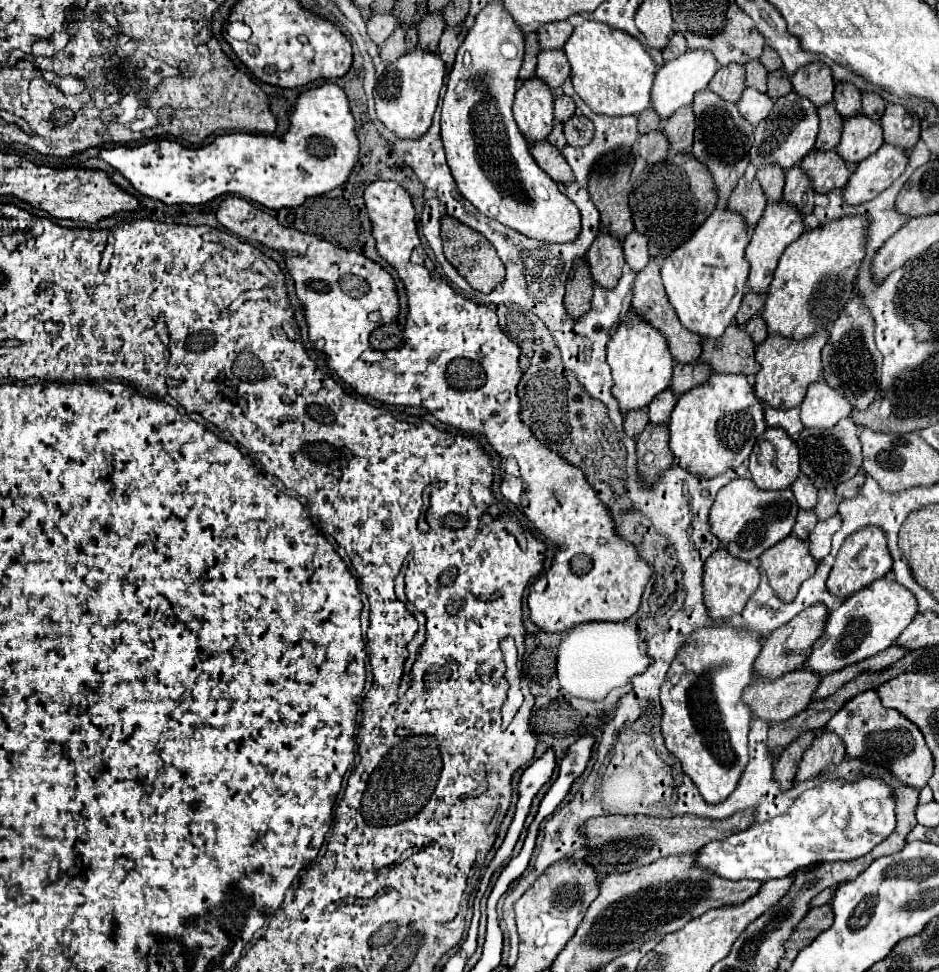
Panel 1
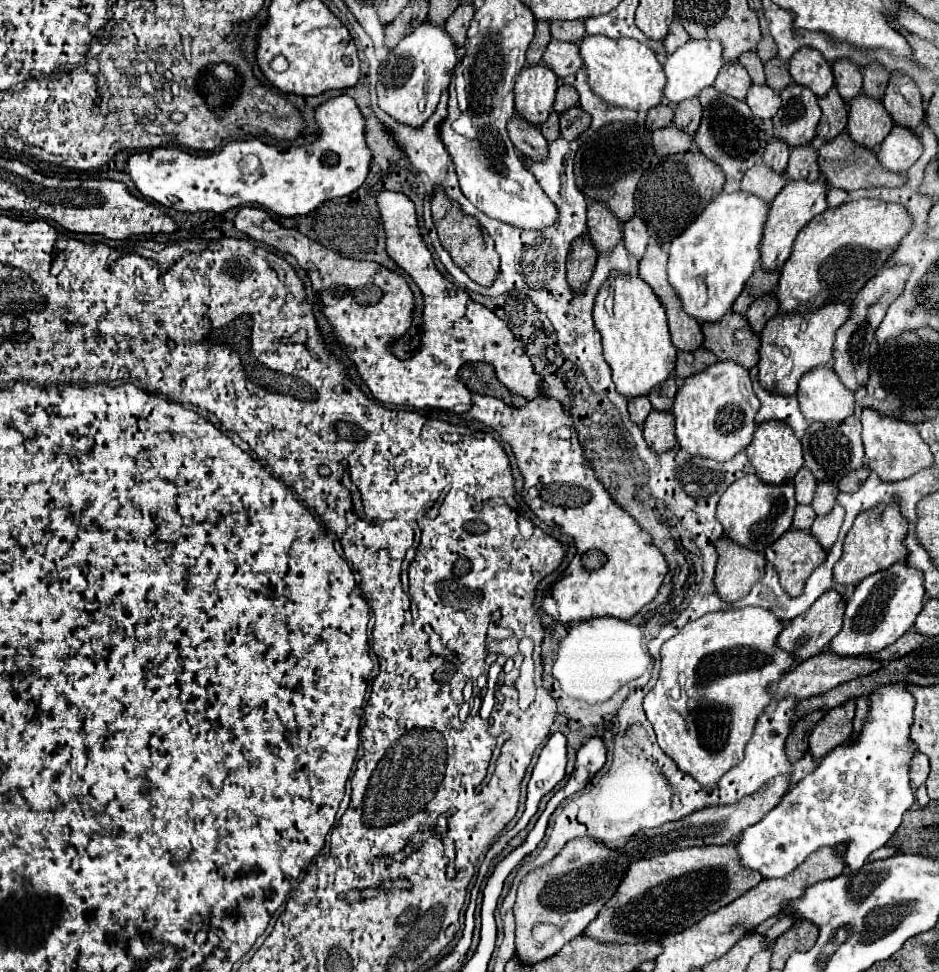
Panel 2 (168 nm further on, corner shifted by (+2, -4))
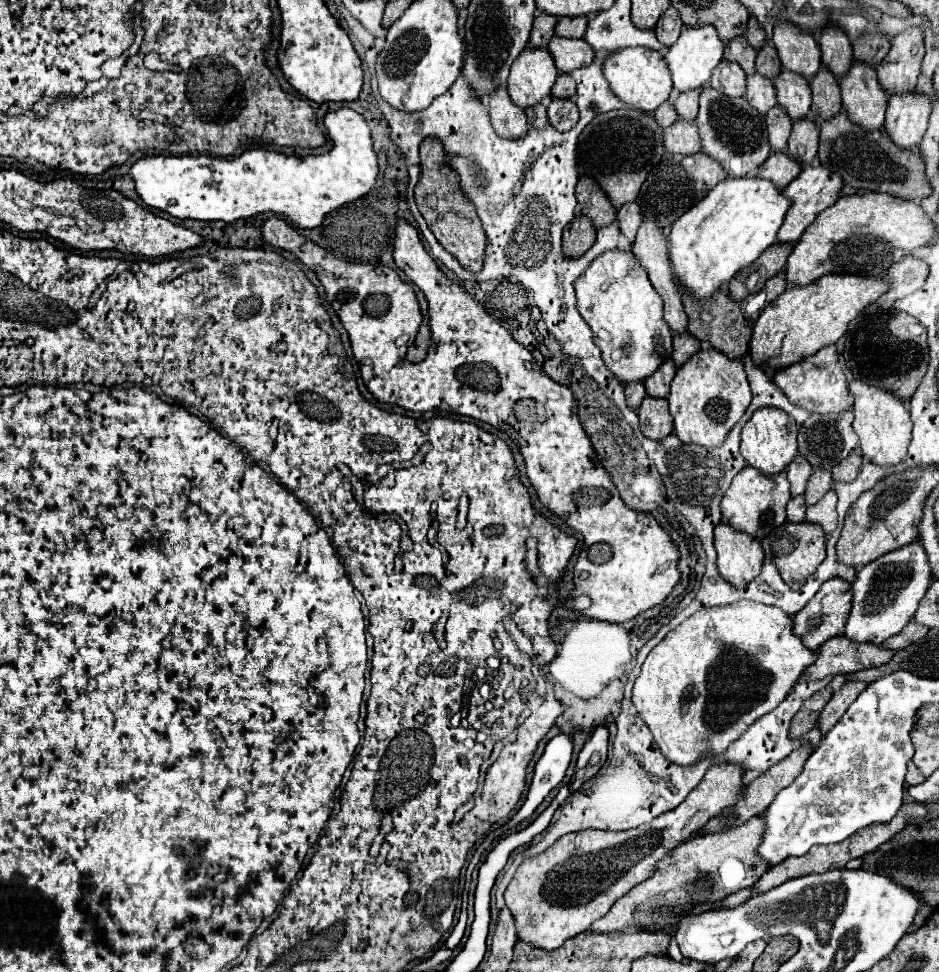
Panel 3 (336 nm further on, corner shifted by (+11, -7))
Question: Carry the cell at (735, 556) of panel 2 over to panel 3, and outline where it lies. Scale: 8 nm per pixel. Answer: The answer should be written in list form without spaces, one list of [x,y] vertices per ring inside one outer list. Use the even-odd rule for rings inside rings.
[[[727,524],[715,528],[715,550],[717,550],[717,570],[733,586],[743,588],[759,576],[763,566],[763,548],[759,540],[749,534],[737,532]]]

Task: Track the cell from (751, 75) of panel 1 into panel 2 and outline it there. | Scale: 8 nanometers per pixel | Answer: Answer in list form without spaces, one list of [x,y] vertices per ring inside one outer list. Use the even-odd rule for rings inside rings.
[[[752,49],[752,51],[748,51],[748,53],[742,53],[742,55],[738,57],[738,61],[740,61],[740,65],[744,65],[746,71],[750,73],[752,83],[764,83],[764,63],[760,61],[756,49]]]

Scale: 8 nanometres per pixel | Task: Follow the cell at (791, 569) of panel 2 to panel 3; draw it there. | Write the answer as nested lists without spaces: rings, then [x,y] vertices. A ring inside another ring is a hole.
[[[785,522],[783,526],[775,528],[769,536],[765,536],[761,540],[761,546],[765,550],[767,560],[771,560],[777,566],[777,570],[781,572],[781,578],[793,590],[801,588],[807,576],[813,574],[825,558],[825,534],[819,524],[809,524],[809,522],[799,522],[799,524]]]

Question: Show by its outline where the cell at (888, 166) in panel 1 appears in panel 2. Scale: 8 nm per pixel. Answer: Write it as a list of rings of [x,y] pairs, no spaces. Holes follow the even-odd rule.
[[[894,125],[888,137],[882,141],[878,159],[884,169],[894,173],[906,173],[920,155],[922,155],[922,139],[912,129]]]

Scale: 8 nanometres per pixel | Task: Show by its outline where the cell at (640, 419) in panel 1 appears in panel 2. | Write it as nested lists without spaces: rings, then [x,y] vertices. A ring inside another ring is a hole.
[[[644,395],[644,397],[634,397],[628,401],[628,411],[630,411],[630,417],[634,423],[638,425],[644,425],[644,419],[646,415],[650,413],[652,405],[650,405],[650,399]]]

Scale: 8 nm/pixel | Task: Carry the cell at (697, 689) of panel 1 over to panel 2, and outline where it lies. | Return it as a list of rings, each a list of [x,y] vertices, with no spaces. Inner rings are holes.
[[[740,607],[714,611],[706,617],[690,621],[662,645],[658,681],[644,697],[644,711],[656,731],[662,751],[666,751],[676,761],[676,765],[684,773],[690,773],[700,785],[716,785],[730,767],[742,761],[744,747],[752,737],[758,715],[772,701],[770,685],[778,683],[780,677],[796,665],[794,655],[776,645],[782,629],[784,623],[770,609]]]

